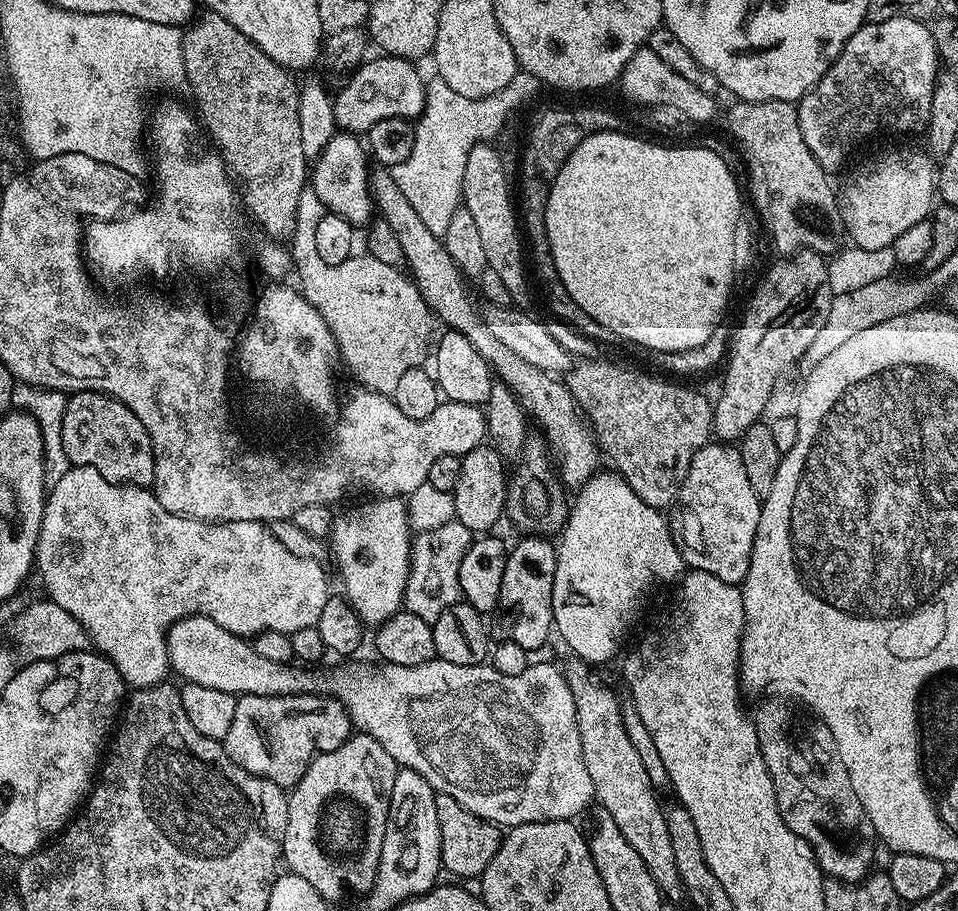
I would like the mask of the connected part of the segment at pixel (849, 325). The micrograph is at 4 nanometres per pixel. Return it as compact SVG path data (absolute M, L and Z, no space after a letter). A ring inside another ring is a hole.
M895 275L882 278L882 282L869 282L867 286L861 286L859 290L850 290L847 294L838 294L832 297L830 302L830 314L826 314L826 322L822 325L822 330L818 330L814 342L810 342L810 350L800 360L799 371L806 374L822 358L827 358L830 350L835 350L838 346L848 341L858 330L866 330L870 326L878 326L878 322L886 322L895 316L901 316L907 312L914 312L918 308L923 308L929 303L932 292L928 288L904 288L900 280L896 280Z

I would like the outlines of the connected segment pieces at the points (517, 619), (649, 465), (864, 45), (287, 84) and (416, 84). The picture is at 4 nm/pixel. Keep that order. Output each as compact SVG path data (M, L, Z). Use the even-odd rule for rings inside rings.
M525 535L515 545L511 545L508 561L506 562L506 574L502 574L502 594L498 617L504 623L507 639L518 642L529 654L535 653L535 648L540 648L548 640L548 635L553 635L552 623L552 591L554 590L554 570L556 569L557 545L551 539L543 536Z
M584 360L573 363L572 369L566 373L566 383L585 420L596 435L596 443L600 445L605 457L612 459L611 467L620 473L621 478L651 508L668 510L673 507L682 482L690 470L690 462L694 454L703 444L709 443L713 435L713 405L700 392L692 388L683 388L680 384L671 384L671 379L659 375L636 373L632 368L623 368L620 364L611 364L608 360Z
M899 16L877 24L866 22L849 38L830 70L826 70L826 74L822 74L822 78L796 104L798 126L802 126L802 138L806 138L810 154L818 158L825 172L832 174L835 168L843 166L855 144L879 132L923 133L928 127L930 98L934 98L934 86L941 68L932 29L925 21Z
M207 10L201 11L195 17L194 22L187 25L186 31L183 33L184 38L184 78L187 87L192 87L192 96L196 99L196 104L200 107L198 111L199 119L202 121L203 127L206 129L207 135L210 137L211 143L214 145L224 163L228 165L228 171L234 177L235 183L238 185L239 191L242 193L242 204L248 207L248 212L264 227L263 235L271 237L277 242L284 242L289 239L296 225L296 211L298 210L298 198L306 191L306 185L310 180L310 161L302 154L302 133L298 127L298 98L300 97L300 88L291 71L283 68L278 62L274 62L270 58L270 54L263 52L258 46L254 46L254 42L250 42L250 38L246 38L246 34L242 34L242 30L238 30L238 26L233 26L231 22L226 22L226 18L222 18L216 12Z
M380 54L377 57L377 60L365 59L364 63L343 81L344 89L335 93L332 105L337 129L364 134L374 126L374 122L382 122L382 118L401 116L403 120L415 121L423 114L426 80L424 76L420 77L417 65L397 56Z

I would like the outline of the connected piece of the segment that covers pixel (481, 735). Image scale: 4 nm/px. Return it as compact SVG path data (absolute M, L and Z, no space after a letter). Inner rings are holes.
M187 616L170 626L168 631L168 662L171 671L177 672L181 676L181 681L198 686L211 686L213 690L226 690L231 696L237 698L242 696L302 696L305 694L334 696L342 702L342 706L348 711L353 729L365 736L373 736L382 746L382 750L386 750L386 754L390 754L390 758L394 758L396 765L422 774L422 778L426 778L426 782L430 782L430 786L435 788L437 792L450 794L450 798L457 800L463 808L470 810L475 816L480 816L483 820L491 820L493 824L503 826L505 829L516 828L520 824L529 824L530 822L542 822L543 820L572 820L588 803L593 803L594 800L590 774L586 770L586 762L582 752L582 734L578 734L578 714L574 706L574 694L570 694L568 679L564 677L563 671L559 667L555 668L552 664L532 662L529 663L526 670L522 670L522 674L514 674L513 676L498 674L498 670L494 670L491 663L488 662L474 666L454 666L454 662L446 662L439 658L412 666L380 662L377 668L372 664L344 662L341 663L344 664L341 668L336 668L333 672L316 672L320 670L309 670L307 667L292 664L279 664L278 662L270 662L270 658L262 658L262 654L258 654L258 650L254 650L245 637L235 636L230 630L218 626L218 622L205 616Z

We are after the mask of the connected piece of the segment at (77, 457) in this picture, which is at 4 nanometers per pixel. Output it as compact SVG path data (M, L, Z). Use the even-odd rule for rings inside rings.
M73 392L62 416L62 447L72 466L94 466L102 478L115 484L151 489L154 454L146 426L122 402L104 392Z

